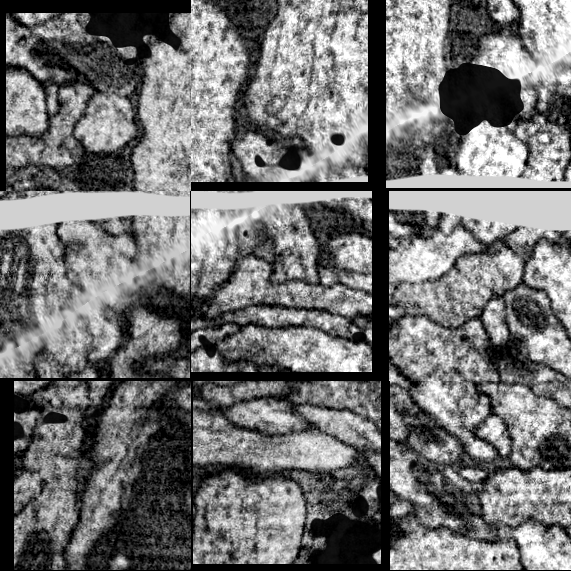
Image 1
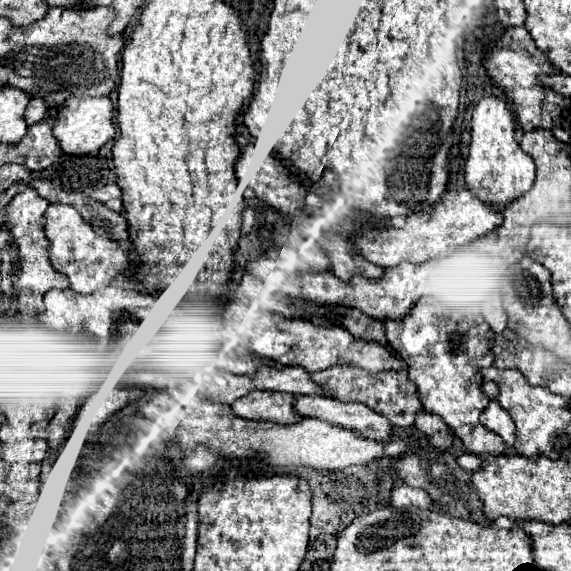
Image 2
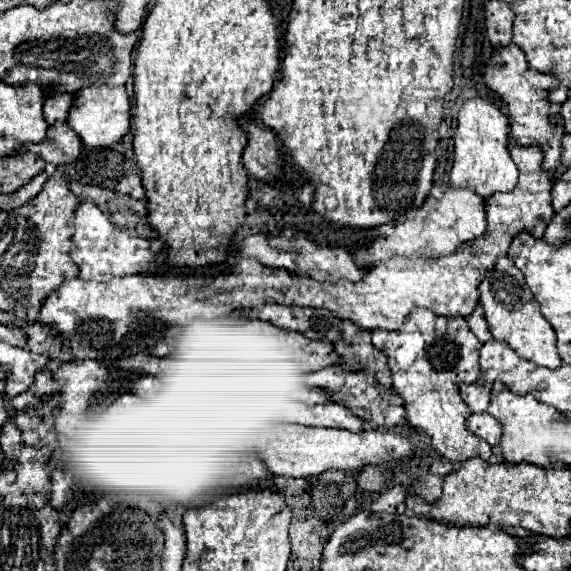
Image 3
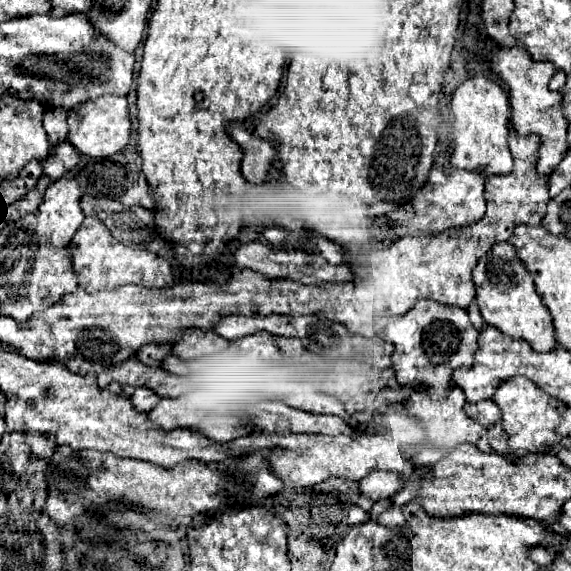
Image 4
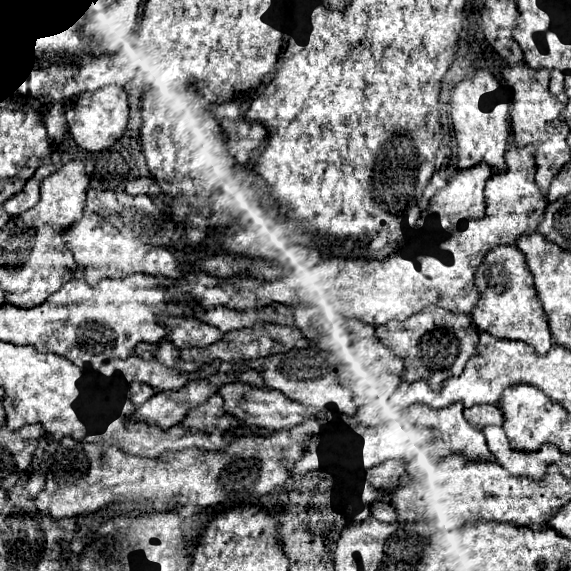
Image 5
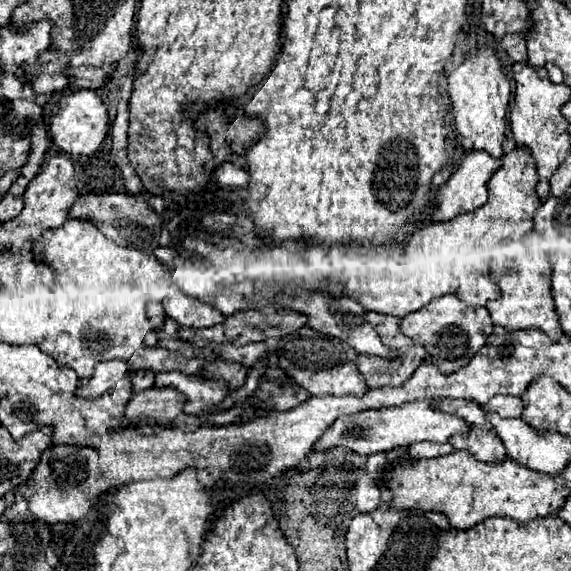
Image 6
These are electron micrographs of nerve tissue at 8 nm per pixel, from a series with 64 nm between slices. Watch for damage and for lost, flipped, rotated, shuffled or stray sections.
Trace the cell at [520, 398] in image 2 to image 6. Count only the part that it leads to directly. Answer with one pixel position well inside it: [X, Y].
[547, 406]

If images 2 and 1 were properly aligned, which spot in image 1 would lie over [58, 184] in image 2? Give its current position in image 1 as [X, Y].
[82, 182]

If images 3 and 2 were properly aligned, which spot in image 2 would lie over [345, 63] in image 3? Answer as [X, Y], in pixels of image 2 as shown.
[352, 84]

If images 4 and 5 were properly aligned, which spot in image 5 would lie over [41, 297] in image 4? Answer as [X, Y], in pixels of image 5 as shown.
[42, 290]

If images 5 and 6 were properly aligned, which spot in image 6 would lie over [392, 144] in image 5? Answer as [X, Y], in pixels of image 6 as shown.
[392, 140]

